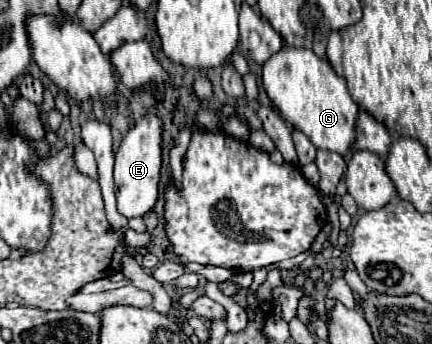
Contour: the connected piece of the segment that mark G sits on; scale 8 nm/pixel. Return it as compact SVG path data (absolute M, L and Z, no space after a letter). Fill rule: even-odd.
M284 46L264 64L262 84L282 118L296 130L302 130L314 146L328 152L338 152L342 156L354 148L358 104L348 92L346 78L334 72L328 58L320 58L306 48Z

